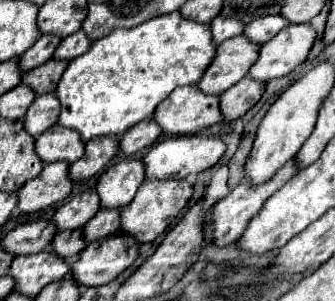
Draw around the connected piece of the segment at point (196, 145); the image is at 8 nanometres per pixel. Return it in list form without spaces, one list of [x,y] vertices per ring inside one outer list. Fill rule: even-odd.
[[[177,135],[167,137],[159,143],[155,143],[149,153],[145,155],[145,167],[147,167],[147,179],[185,179],[191,173],[201,173],[205,169],[211,169],[227,151],[227,145],[219,137],[205,137],[205,135]]]

